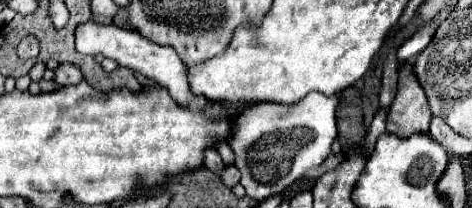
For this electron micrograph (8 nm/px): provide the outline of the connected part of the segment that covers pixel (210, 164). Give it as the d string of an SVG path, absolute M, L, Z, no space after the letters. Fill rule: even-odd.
M206 149L206 151L204 151L204 163L206 163L206 167L208 167L210 171L216 171L216 173L222 171L222 167L224 167L220 155L218 155L214 149Z

